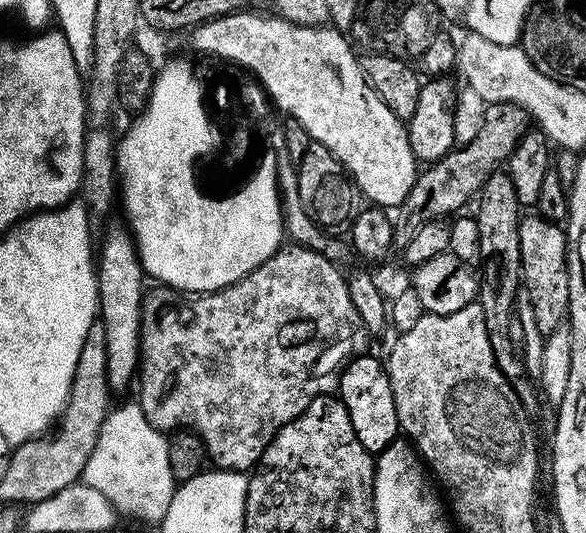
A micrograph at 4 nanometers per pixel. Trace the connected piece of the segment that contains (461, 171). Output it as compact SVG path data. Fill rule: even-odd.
M507 100L499 104L488 103L477 136L468 144L452 148L447 155L424 167L427 169L424 172L422 169L416 175L414 186L393 212L395 244L407 244L413 234L417 234L421 226L425 226L425 222L442 220L466 209L463 207L470 202L471 196L475 198L480 195L489 176L500 167L501 162L506 161L519 144L519 139L529 130L527 119L529 120L527 109L519 104L510 104Z

